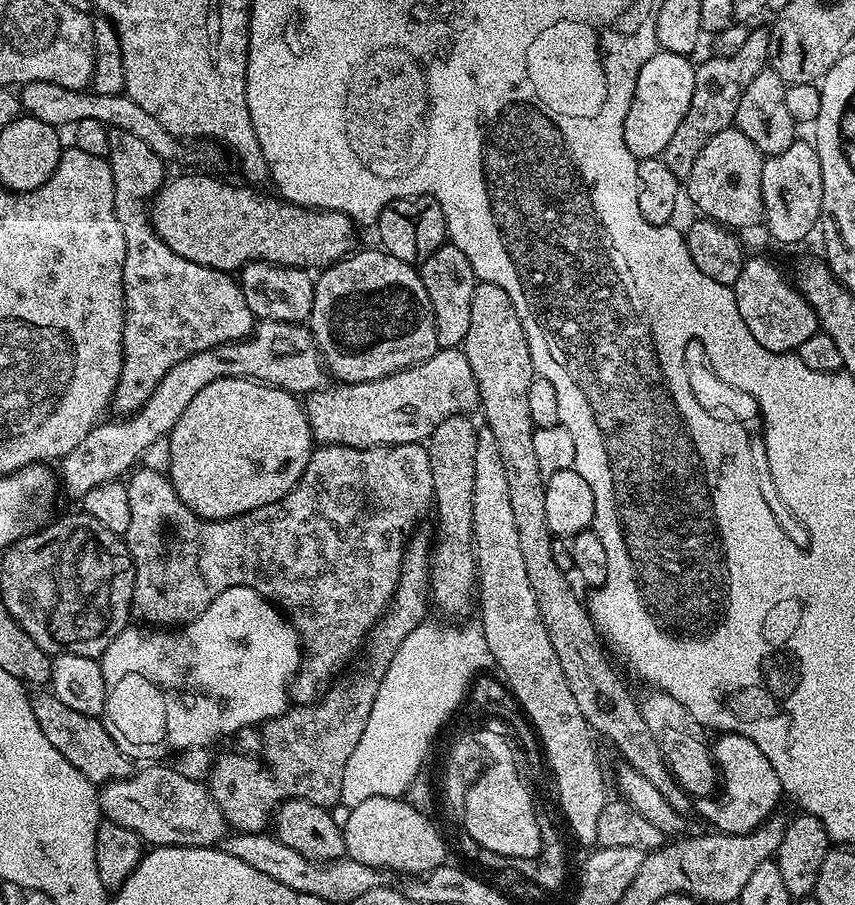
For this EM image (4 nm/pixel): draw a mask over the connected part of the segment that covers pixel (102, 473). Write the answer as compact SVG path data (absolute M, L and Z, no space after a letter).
M261 320L253 327L251 336L190 354L190 358L178 362L178 366L171 368L166 378L158 382L148 401L137 412L125 415L121 424L101 422L92 428L60 462L61 487L76 498L83 498L86 490L94 490L94 486L102 486L102 482L120 480L123 472L127 473L141 459L152 442L172 431L174 422L182 418L182 410L190 406L192 399L218 378L246 378L284 388L293 394L307 394L325 387L324 376L326 369L320 351L303 323Z

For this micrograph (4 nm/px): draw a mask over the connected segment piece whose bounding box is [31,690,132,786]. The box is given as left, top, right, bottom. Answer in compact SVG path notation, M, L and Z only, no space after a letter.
M40 690L31 697L31 710L34 718L54 748L75 769L81 770L82 774L97 786L102 786L111 780L120 780L122 777L131 775L132 762L118 750L117 744L110 738L103 721L99 717L88 716L73 710L70 706L63 705L57 696L48 690Z

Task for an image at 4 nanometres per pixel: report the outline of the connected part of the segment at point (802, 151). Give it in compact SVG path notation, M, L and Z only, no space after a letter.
M804 138L797 139L796 143L791 144L786 150L782 150L782 154L774 154L765 159L762 166L762 202L764 203L764 218L762 221L763 227L768 227L768 232L780 244L796 244L799 240L804 240L813 231L817 231L820 223L820 211L822 210L822 162L818 162L818 154L815 147L811 143L808 144Z

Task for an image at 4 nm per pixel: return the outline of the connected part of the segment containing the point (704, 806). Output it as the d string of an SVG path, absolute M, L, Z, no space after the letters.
M725 732L715 737L712 757L716 759L722 791L715 798L697 799L694 804L695 811L700 811L717 832L752 832L777 811L776 803L782 800L782 789L778 782L778 774L774 774L774 766L770 766L766 754L762 754L762 750L758 750L758 746L750 742L750 738L742 738L742 734L733 732Z

